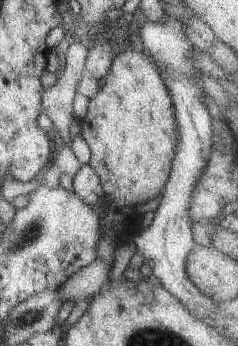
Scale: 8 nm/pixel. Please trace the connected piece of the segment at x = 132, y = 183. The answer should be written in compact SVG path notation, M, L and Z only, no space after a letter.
M137 43L113 57L104 77L104 85L88 100L87 111L83 117L77 120L77 123L81 128L80 135L90 149L88 164L97 174L99 185L104 193L100 199L100 206L93 206L92 208L99 216L100 227L101 225L112 226L108 233L105 232L101 237L99 237L98 229L98 242L95 244L94 254L97 260L111 265L113 251L118 241L131 239L138 232L138 228L131 227L139 222L141 213L137 212L137 207L157 196L165 185L169 177L168 173L171 169L171 160L176 150L178 135L174 109L166 85L157 71L156 65Z

